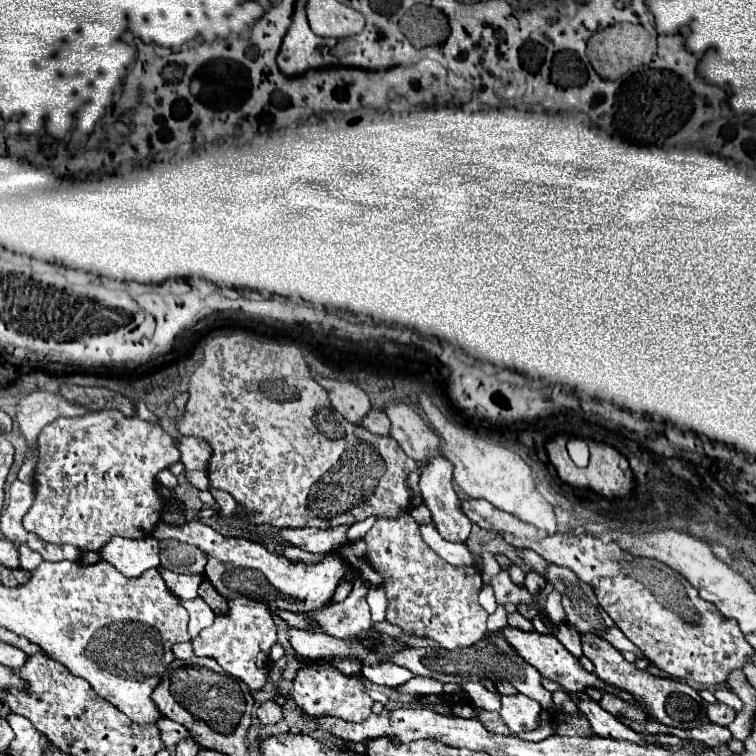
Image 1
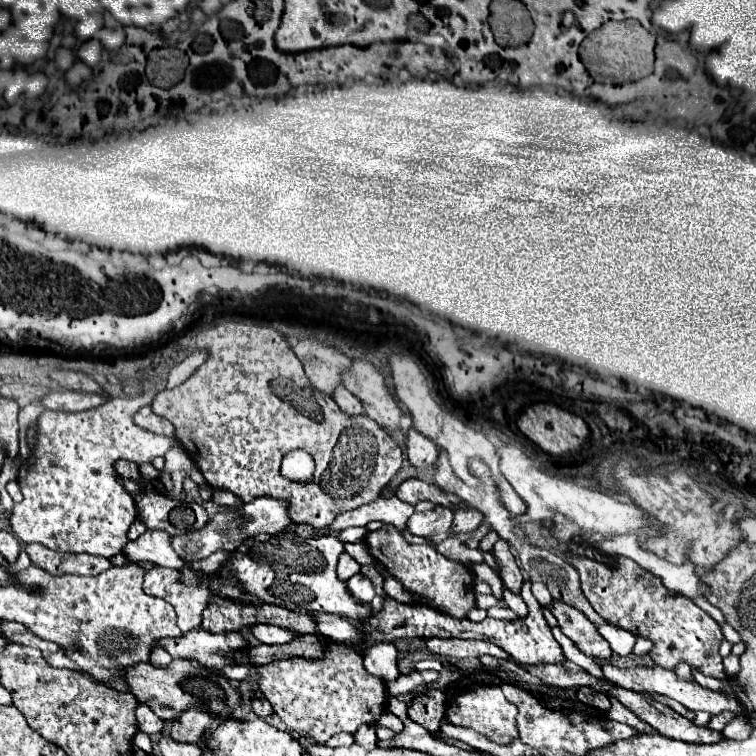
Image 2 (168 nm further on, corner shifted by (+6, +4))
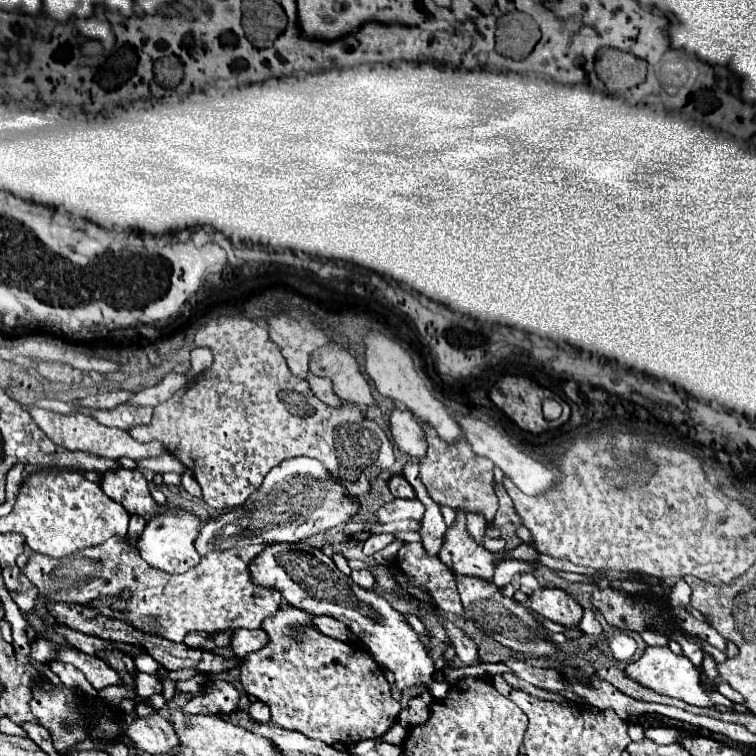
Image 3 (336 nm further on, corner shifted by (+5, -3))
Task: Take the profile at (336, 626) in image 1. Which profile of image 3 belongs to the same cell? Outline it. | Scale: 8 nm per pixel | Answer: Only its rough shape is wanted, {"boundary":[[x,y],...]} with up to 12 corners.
{"boundary":[[368,569],[352,571],[352,579],[372,589],[374,577]]}

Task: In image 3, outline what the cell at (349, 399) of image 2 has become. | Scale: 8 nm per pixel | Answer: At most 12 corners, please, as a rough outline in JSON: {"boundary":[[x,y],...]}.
{"boundary":[[306,375],[310,389],[328,405],[340,405],[332,383]]}

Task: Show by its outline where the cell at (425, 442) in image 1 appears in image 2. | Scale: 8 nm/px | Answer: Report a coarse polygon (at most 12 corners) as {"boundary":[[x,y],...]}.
{"boundary":[[353,360],[343,386],[383,430],[401,430],[403,410],[373,364]]}

